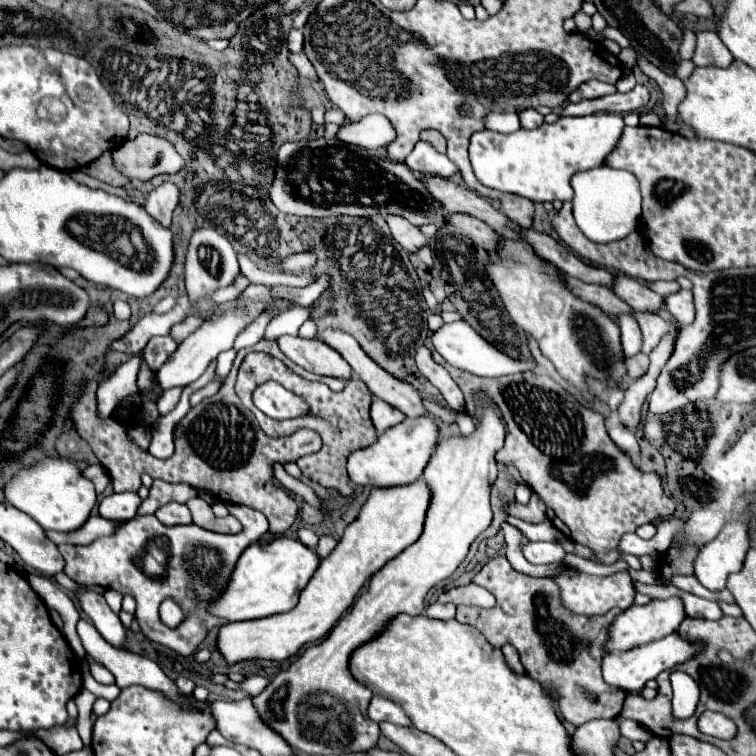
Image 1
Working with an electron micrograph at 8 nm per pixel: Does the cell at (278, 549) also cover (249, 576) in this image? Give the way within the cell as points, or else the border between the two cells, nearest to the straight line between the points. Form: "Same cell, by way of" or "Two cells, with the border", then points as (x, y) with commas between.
Same cell, by way of (269, 567)

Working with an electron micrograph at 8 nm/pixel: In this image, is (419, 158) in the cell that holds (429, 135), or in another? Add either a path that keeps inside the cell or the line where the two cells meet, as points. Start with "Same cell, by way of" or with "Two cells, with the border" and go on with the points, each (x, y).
Two cells, with the border (420, 139), (430, 142), (439, 152), (447, 152)

